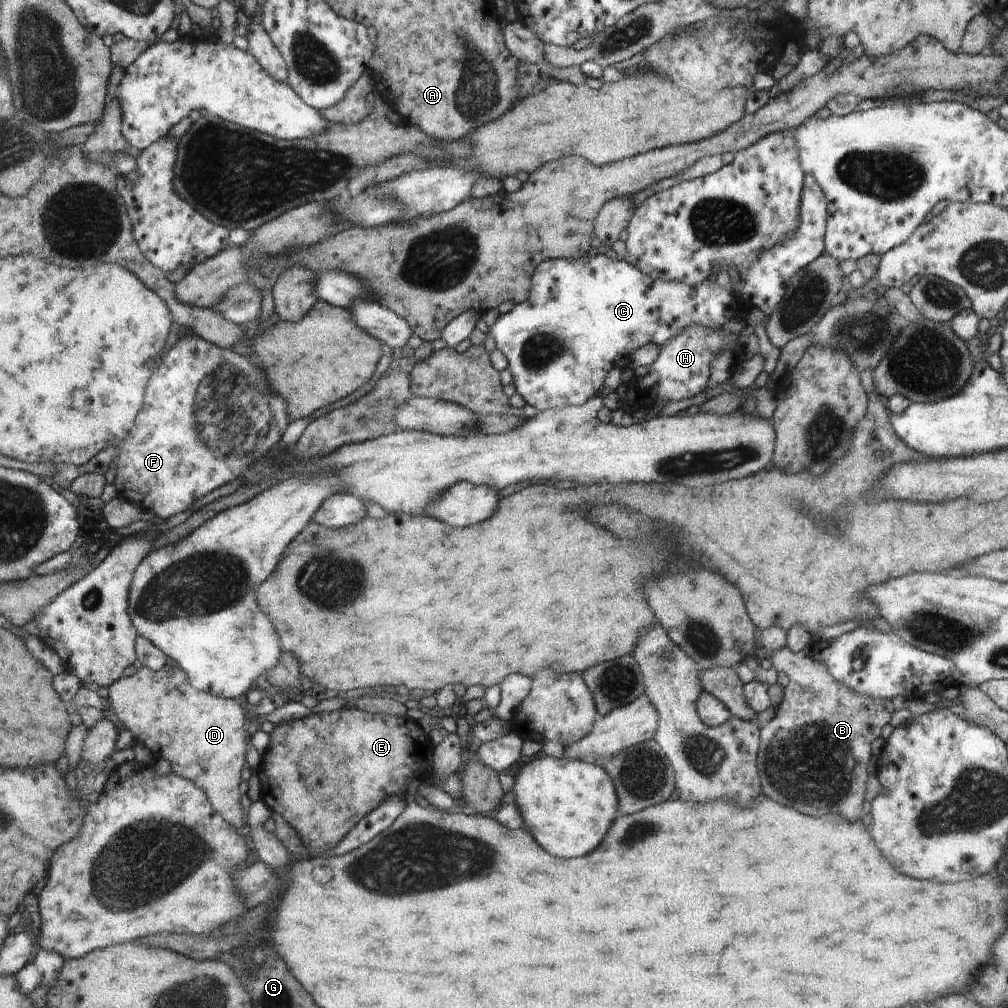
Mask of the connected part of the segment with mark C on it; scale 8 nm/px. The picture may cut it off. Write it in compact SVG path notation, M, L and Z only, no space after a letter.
M813 174L804 175L800 200L802 206L799 210L799 224L792 238L760 253L746 267L746 272L739 276L738 281L731 280L724 288L717 283L710 286L707 281L689 287L683 282L650 278L636 265L608 258L602 253L594 257L584 255L577 259L542 262L536 268L534 278L531 278L534 284L527 300L515 304L511 311L500 315L486 333L494 336L496 349L506 356L516 392L526 404L540 411L581 405L598 395L606 374L614 368L614 358L624 360L632 357L644 345L652 343L663 347L695 325L705 326L706 330L722 329L727 320L734 318L739 311L743 314L749 307L758 308L766 318L769 317L784 298L792 276L826 252L828 198Z

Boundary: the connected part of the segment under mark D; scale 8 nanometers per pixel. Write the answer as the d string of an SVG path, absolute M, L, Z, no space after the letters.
M176 662L166 665L161 671L142 667L132 676L123 676L109 687L107 707L122 727L133 733L135 743L144 744L153 752L154 759L164 758L171 763L176 774L186 777L203 787L211 798L215 809L235 827L242 827L245 815L240 808L240 774L244 768L244 754L249 744L244 736L244 714L235 699L197 689L191 676Z

